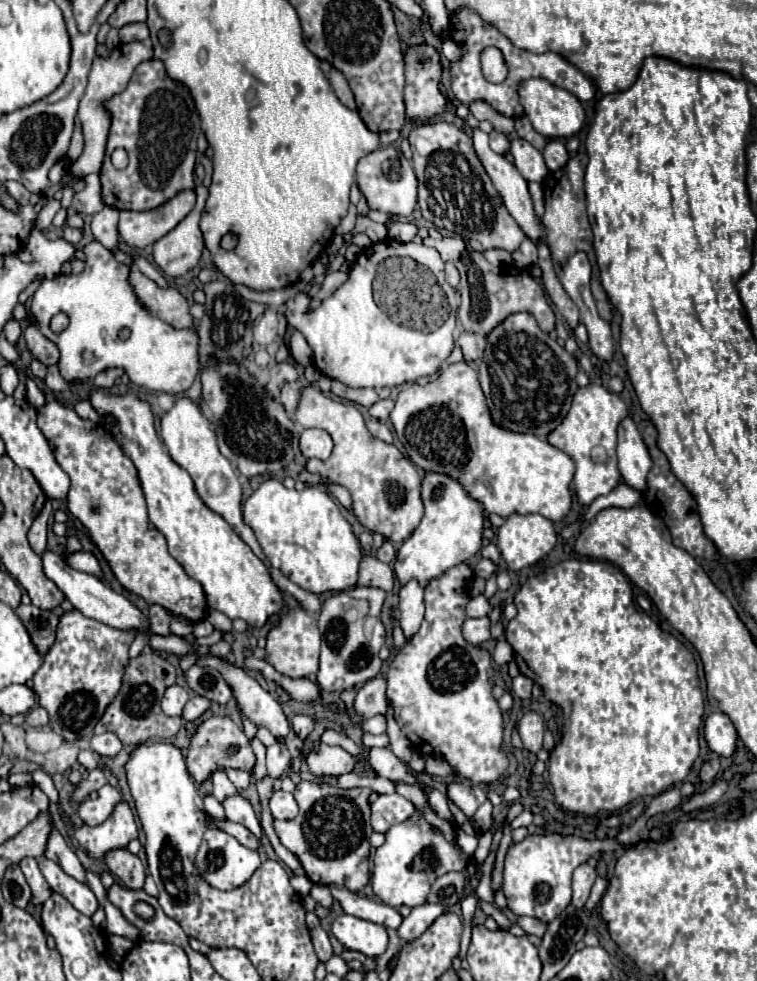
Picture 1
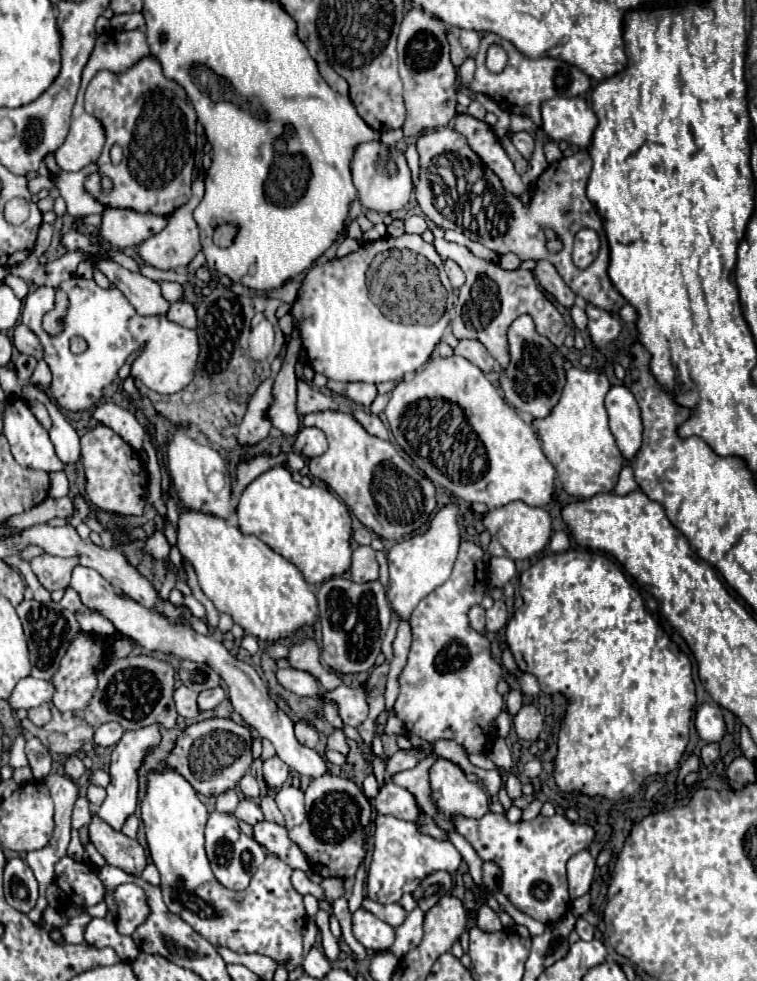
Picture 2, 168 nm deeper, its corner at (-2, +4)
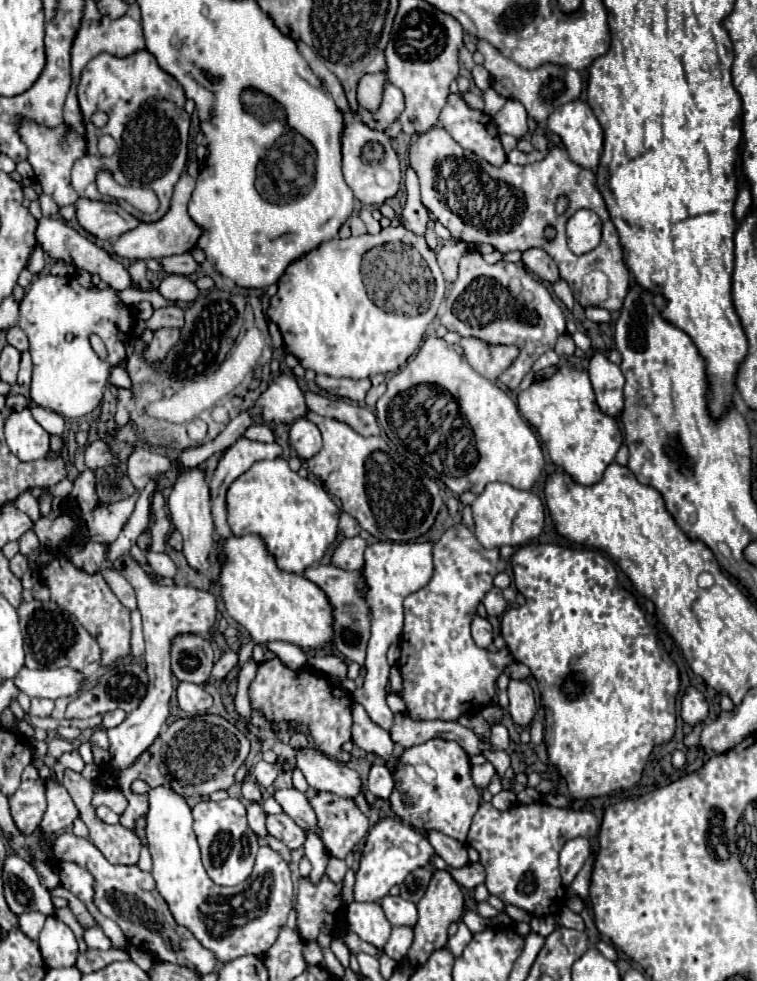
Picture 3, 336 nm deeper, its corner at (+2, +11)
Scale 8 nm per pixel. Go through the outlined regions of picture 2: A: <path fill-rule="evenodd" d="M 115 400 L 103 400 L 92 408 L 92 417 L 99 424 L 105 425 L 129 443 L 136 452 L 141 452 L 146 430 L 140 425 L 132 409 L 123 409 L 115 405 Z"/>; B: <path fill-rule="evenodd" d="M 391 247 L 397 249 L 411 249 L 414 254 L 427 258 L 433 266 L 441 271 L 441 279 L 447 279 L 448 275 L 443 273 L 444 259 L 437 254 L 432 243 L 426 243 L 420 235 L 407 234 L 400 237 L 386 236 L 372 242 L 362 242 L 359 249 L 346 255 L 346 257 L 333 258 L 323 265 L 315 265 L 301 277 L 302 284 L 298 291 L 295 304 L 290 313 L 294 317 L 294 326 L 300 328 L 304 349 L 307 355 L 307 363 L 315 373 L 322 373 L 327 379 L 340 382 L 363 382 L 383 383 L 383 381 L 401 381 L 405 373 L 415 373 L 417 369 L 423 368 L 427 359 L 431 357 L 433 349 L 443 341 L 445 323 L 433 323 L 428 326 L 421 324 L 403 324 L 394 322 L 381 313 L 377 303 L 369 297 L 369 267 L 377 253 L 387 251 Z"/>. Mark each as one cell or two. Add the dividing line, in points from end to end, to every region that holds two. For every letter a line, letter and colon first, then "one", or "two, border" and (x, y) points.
A: one
B: one

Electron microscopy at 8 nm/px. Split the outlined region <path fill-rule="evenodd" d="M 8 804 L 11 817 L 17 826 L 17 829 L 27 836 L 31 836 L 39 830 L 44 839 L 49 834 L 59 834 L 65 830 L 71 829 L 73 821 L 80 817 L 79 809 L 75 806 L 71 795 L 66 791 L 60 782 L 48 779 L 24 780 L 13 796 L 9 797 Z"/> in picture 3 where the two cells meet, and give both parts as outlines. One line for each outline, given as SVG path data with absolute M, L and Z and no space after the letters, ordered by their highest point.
M24 780L8 804L17 829L27 836L38 830L47 809L46 781Z
M46 780L46 801L47 809L38 828L44 839L48 834L57 835L71 829L73 821L80 817L79 809L60 782Z

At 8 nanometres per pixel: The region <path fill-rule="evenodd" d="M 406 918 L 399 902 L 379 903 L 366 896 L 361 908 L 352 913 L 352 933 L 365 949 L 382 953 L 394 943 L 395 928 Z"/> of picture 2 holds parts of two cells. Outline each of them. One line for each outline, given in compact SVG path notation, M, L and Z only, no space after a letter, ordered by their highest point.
M366 896L362 903L363 909L373 913L375 917L385 921L391 927L399 927L407 918L407 912L398 903L379 903Z
M363 906L352 913L352 933L365 949L378 953L388 950L395 939L395 928L363 909Z

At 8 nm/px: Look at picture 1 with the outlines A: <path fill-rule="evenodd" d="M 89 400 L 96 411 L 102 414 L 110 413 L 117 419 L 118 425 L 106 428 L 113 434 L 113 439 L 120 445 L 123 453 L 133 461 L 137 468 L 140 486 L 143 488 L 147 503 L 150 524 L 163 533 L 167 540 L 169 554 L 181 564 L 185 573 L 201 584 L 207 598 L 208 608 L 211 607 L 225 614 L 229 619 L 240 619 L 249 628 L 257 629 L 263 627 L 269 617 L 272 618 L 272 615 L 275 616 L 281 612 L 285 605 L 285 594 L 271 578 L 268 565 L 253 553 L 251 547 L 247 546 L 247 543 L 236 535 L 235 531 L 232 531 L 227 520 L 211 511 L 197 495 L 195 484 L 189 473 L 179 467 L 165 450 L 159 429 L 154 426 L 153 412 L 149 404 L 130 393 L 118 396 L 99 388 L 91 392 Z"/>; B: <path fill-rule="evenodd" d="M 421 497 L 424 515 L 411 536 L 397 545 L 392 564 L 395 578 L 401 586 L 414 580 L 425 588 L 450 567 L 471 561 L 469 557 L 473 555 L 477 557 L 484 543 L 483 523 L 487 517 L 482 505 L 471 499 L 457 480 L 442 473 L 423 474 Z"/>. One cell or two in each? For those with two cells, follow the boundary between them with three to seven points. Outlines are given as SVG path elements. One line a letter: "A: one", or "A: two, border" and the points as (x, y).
A: one
B: one

